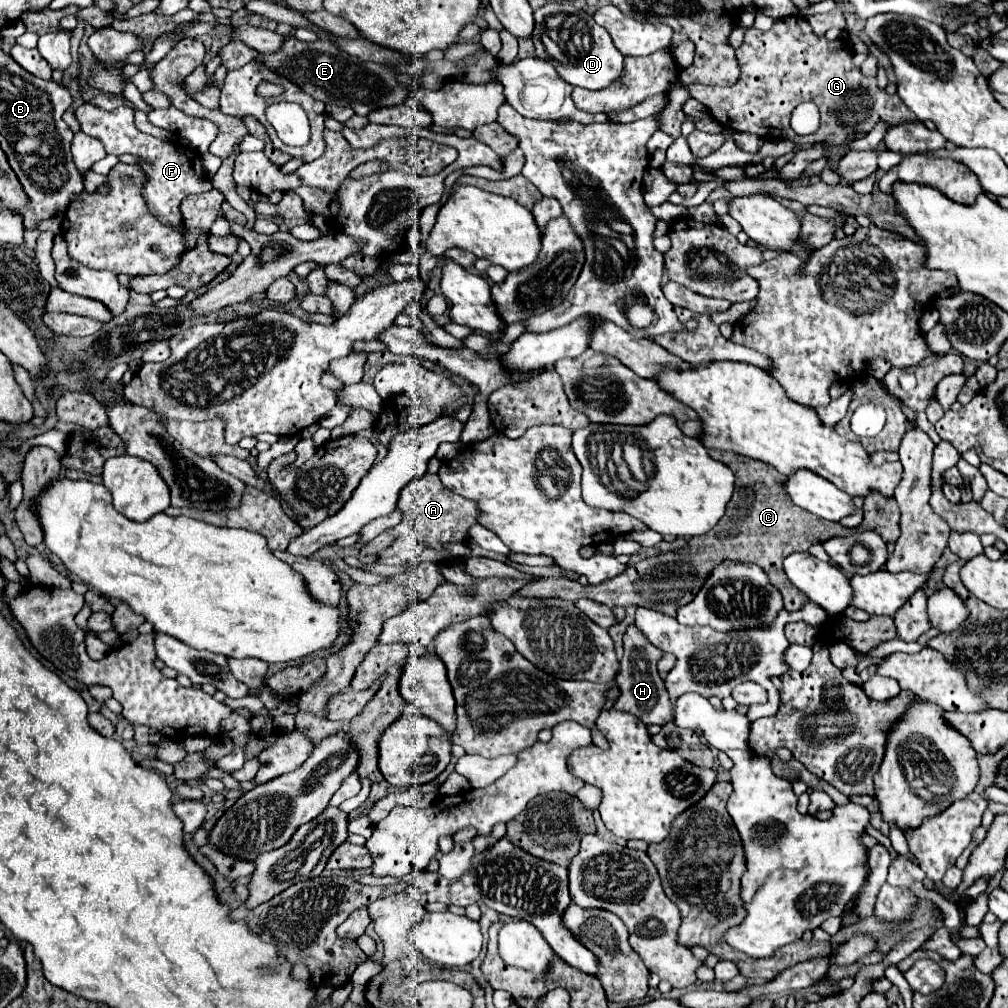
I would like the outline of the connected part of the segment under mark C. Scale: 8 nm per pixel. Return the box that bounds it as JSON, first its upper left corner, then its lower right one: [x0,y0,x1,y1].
[514,451,850,617]

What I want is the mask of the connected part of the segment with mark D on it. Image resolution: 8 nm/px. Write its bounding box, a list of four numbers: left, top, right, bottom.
[532,1,624,91]

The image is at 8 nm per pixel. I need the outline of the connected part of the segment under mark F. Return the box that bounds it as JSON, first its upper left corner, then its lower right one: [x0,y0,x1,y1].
[74,103,212,221]

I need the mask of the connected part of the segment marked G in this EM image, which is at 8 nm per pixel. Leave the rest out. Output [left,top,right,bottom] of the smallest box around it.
[688,17,916,147]

